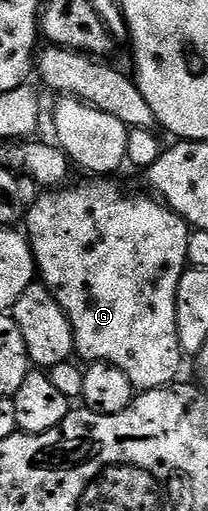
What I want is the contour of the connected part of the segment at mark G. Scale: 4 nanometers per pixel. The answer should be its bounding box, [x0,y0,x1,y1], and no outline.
[24,180,192,391]

